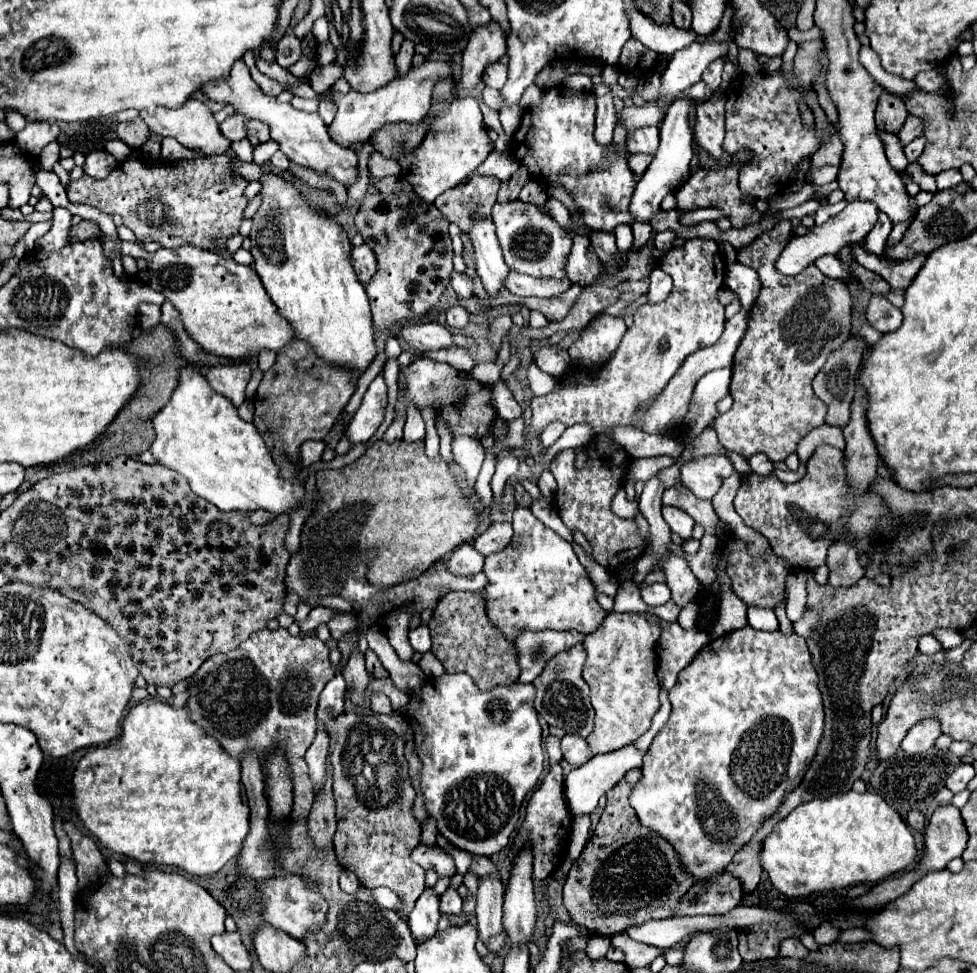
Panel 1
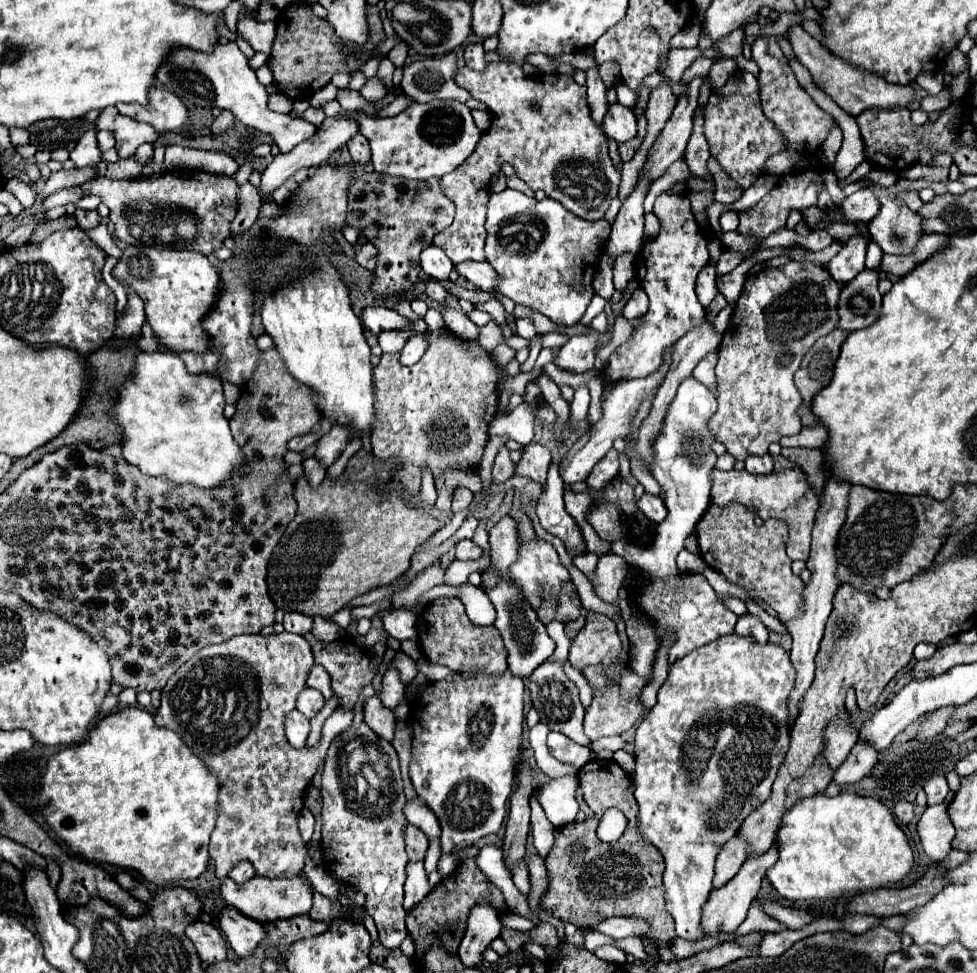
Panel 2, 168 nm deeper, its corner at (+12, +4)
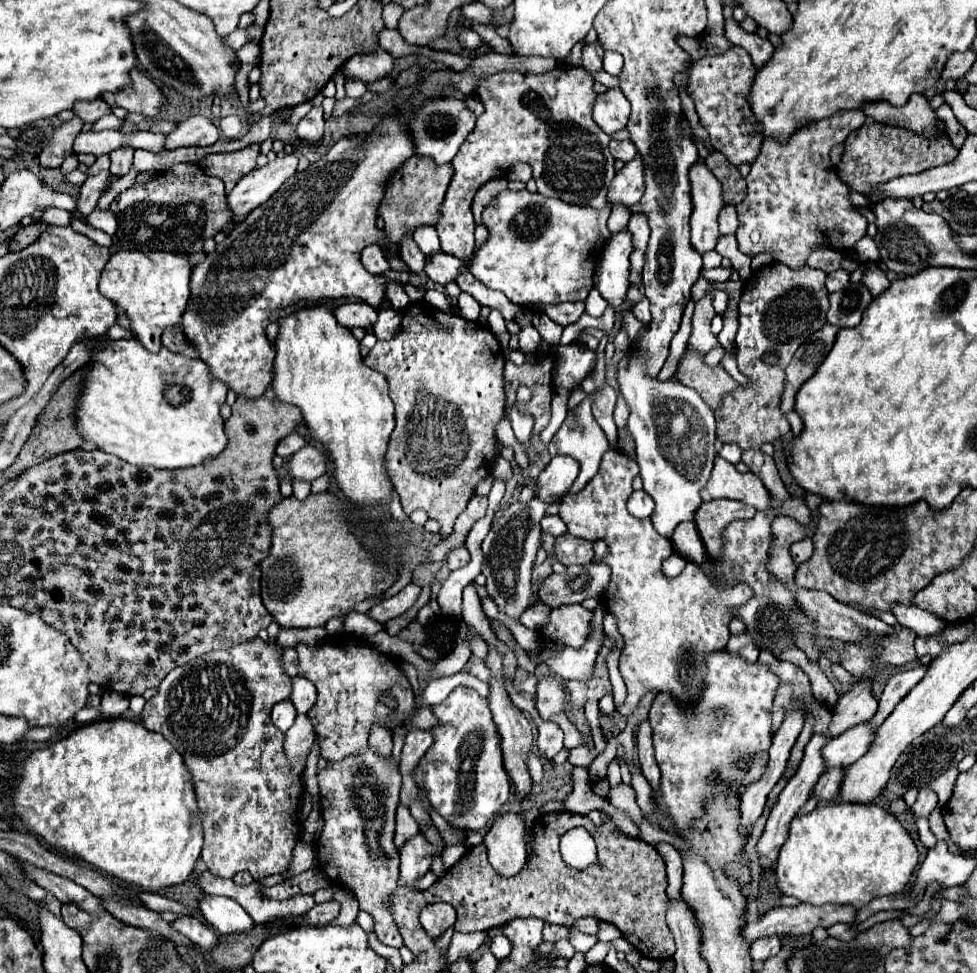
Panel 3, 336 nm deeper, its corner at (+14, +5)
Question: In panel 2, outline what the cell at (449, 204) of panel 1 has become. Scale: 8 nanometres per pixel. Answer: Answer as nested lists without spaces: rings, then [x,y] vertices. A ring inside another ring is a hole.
[[[490,62],[486,72],[474,72],[470,68],[460,68],[456,72],[456,84],[466,88],[472,98],[484,102],[492,112],[492,126],[486,134],[482,134],[476,152],[454,172],[442,176],[440,188],[448,200],[456,206],[454,222],[434,236],[434,244],[446,252],[452,264],[460,264],[466,260],[484,260],[484,222],[486,222],[486,194],[488,180],[492,174],[500,170],[502,162],[508,162],[514,168],[514,174],[522,178],[532,190],[544,190],[548,198],[560,202],[572,214],[584,220],[600,220],[608,210],[612,198],[618,194],[620,172],[614,168],[612,158],[608,154],[608,144],[598,126],[590,118],[590,108],[586,104],[586,88],[578,86],[572,76],[564,74],[538,74],[530,78],[522,72],[522,68],[514,64]]]

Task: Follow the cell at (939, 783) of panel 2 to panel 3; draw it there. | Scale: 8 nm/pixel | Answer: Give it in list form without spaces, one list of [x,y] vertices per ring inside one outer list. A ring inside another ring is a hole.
[[[922,787],[920,789],[920,793],[918,793],[918,799],[916,799],[916,803],[910,807],[910,811],[916,815],[916,817],[930,817],[930,813],[936,809],[936,805],[938,805],[938,797],[936,797],[936,793],[932,791],[932,789],[928,789],[928,787]]]

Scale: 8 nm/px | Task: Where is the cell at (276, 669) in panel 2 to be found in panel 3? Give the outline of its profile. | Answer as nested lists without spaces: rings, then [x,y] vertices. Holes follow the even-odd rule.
[[[260,637],[232,645],[226,651],[212,651],[184,667],[170,671],[158,687],[158,695],[146,701],[140,723],[148,731],[160,733],[184,757],[184,765],[192,775],[198,809],[202,813],[204,845],[202,861],[208,871],[220,877],[234,877],[248,871],[256,881],[268,875],[284,873],[292,861],[294,845],[300,841],[298,801],[302,795],[304,765],[288,763],[284,755],[284,733],[270,721],[274,703],[290,697],[290,677],[282,669],[282,649]]]

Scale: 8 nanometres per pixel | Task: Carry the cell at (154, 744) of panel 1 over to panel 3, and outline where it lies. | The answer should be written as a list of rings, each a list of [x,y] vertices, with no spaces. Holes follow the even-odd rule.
[[[94,721],[74,729],[50,747],[30,753],[12,803],[26,829],[40,835],[50,847],[68,851],[96,869],[150,893],[184,883],[200,857],[202,825],[192,777],[182,755],[160,733],[146,731],[140,721]]]

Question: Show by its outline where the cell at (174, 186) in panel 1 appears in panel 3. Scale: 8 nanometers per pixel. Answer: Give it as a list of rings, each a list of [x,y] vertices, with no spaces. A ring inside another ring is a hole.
[[[188,163],[176,165],[170,175],[156,175],[148,183],[134,183],[122,191],[116,199],[116,215],[116,237],[124,249],[174,251],[184,255],[202,251],[204,239],[214,237],[230,223],[224,183]]]

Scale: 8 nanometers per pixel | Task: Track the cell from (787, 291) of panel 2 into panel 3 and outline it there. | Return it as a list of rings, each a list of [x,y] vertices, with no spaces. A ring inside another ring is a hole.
[[[772,263],[752,273],[746,281],[738,303],[740,327],[736,333],[736,361],[740,371],[750,379],[750,385],[740,385],[722,399],[718,437],[724,443],[736,443],[740,449],[760,449],[762,443],[772,443],[788,435],[790,423],[780,411],[784,369],[806,337],[826,325],[828,291],[824,279],[826,273],[820,269],[804,267],[794,271],[782,263]]]

